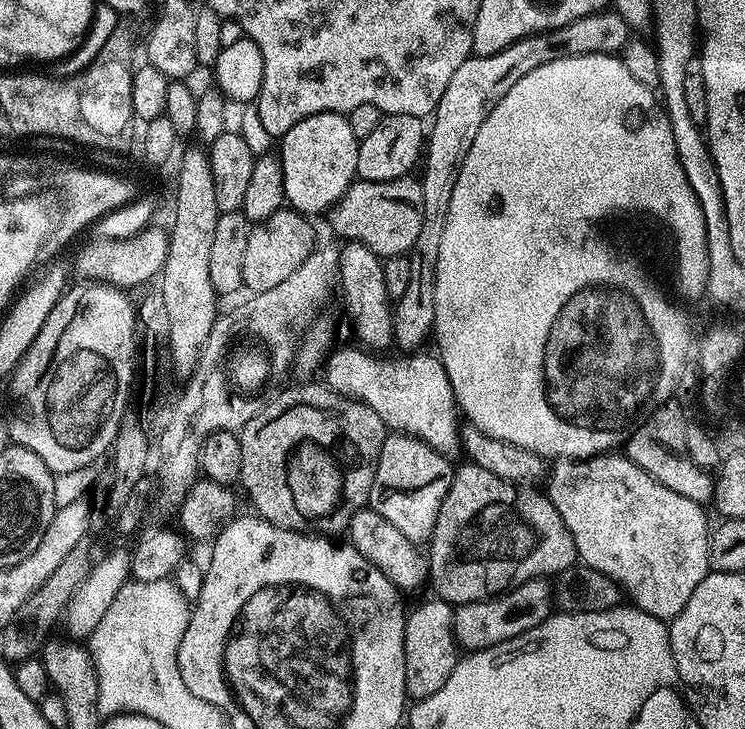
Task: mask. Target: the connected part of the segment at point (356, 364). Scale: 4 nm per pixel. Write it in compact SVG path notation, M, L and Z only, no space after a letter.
M333 347L327 353L322 364L323 383L336 392L340 392L343 396L361 400L363 404L370 406L370 410L374 410L374 414L378 414L378 418L384 423L384 427L389 433L416 436L422 442L426 442L426 446L438 450L443 456L455 457L455 452L461 451L460 434L462 428L461 425L456 425L456 416L458 420L456 398L452 394L448 376L444 373L444 367L440 365L439 359L435 355L404 354L401 355L404 356L401 360L380 360L384 358L377 358L361 347L355 347L336 349Z

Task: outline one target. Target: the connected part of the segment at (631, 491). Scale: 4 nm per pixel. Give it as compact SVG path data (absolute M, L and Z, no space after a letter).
M601 454L586 460L558 460L551 465L546 476L546 495L549 502L562 514L570 538L574 538L579 563L590 566L610 578L632 600L640 611L654 618L671 622L690 602L690 594L698 590L698 582L709 574L708 537L710 523L705 509L674 494L662 486L646 470L634 466L623 454Z

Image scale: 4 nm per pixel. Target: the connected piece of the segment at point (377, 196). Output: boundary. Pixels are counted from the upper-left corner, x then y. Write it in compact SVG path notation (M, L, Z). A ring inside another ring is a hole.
M409 174L402 178L394 178L390 182L370 182L357 179L346 190L346 194L328 209L326 219L328 224L343 239L348 242L365 244L370 250L374 250L377 256L387 258L389 256L407 256L412 251L414 242L418 242L418 234L422 230L422 186L415 175Z

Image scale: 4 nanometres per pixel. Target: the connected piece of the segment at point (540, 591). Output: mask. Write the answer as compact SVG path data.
M533 578L525 584L511 588L509 592L503 592L501 596L459 605L454 612L456 642L464 650L489 648L518 634L526 634L526 630L538 626L547 616L553 615L553 612L553 585L547 579Z

